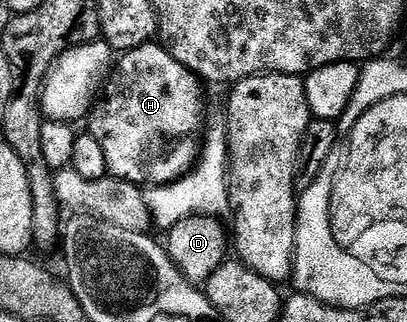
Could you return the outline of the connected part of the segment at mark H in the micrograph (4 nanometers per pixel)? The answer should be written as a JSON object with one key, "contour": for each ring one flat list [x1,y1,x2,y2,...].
{"contour":[[149,43,144,45,144,53,138,52,137,49,130,50,129,53,123,54,115,62,114,68,102,90,102,96,92,106,92,112,86,121,87,132,94,135,94,139,98,139,98,144,102,146,102,151,106,151,106,163,108,164,108,172,111,176,121,177,123,181,135,181,141,187,155,187,157,185,165,185,173,181,179,180,191,168,191,160,188,161,184,157,172,157,172,152,183,143,184,137,191,135,196,127,198,117,200,115,200,85,201,82,187,69,182,63,178,63,178,59,174,59,166,52,164,46,159,43]]}

